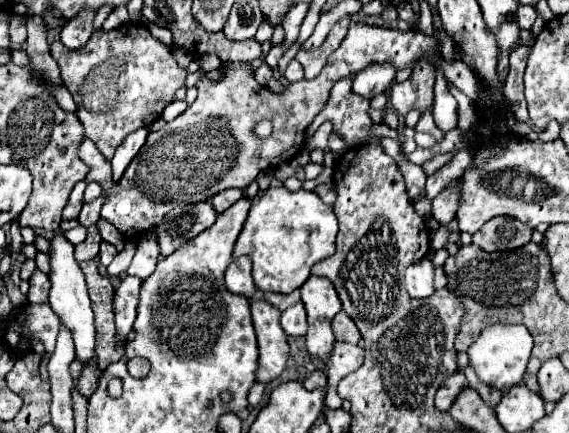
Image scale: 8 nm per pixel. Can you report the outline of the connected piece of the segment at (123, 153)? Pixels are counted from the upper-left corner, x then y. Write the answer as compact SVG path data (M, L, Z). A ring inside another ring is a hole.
M147 128L145 130L137 130L135 134L129 134L123 144L117 148L111 164L113 164L113 182L119 182L119 178L123 176L123 170L127 170L127 166L131 164L131 160L137 156L137 152L141 150L141 146L145 144L147 138Z

